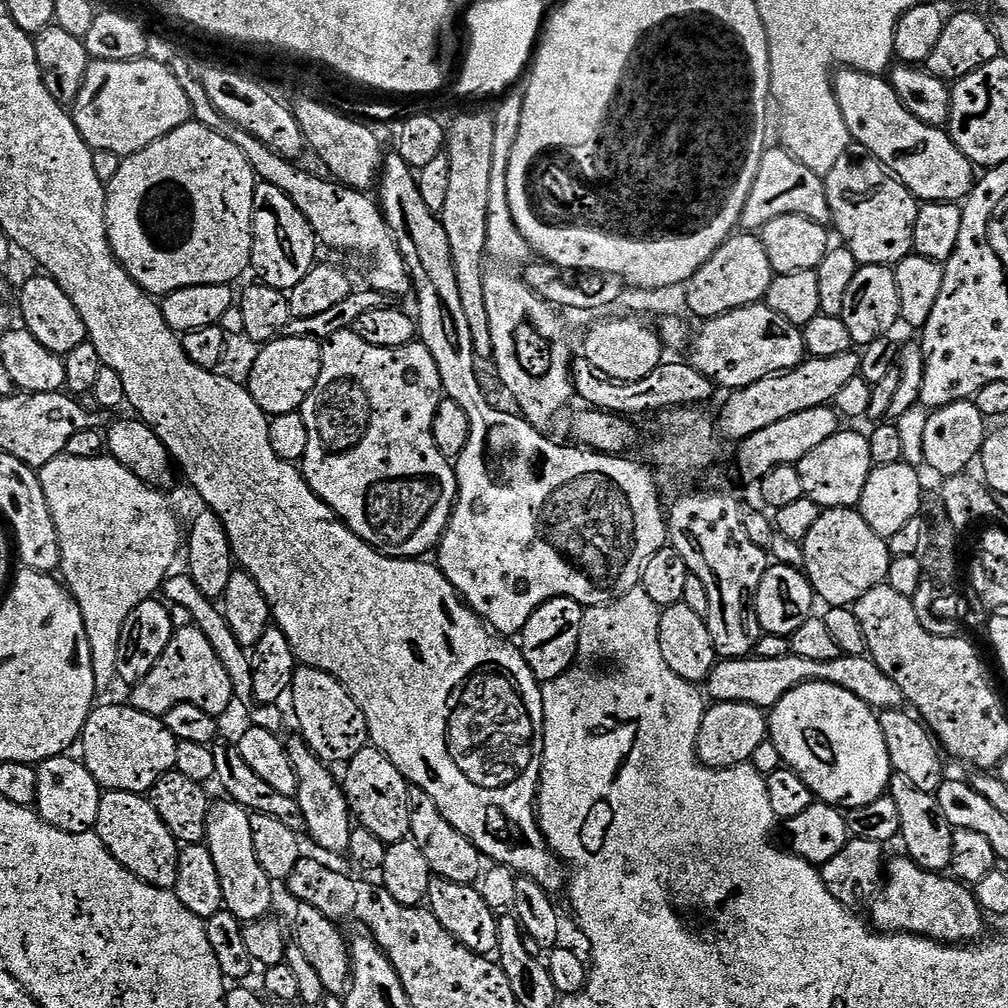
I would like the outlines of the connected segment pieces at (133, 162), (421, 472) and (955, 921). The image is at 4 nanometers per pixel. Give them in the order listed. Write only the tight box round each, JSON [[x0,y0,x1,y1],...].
[[104,122,258,298],[298,331,456,558],[870,858,986,944]]

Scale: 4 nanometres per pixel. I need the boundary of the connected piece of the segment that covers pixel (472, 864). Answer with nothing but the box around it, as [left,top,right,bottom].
[408,787,482,885]

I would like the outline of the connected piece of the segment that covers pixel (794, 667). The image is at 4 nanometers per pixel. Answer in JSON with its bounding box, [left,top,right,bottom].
[706,654,905,710]

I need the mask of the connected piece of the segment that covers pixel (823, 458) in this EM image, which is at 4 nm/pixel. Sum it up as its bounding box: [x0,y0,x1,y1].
[799,430,874,510]

